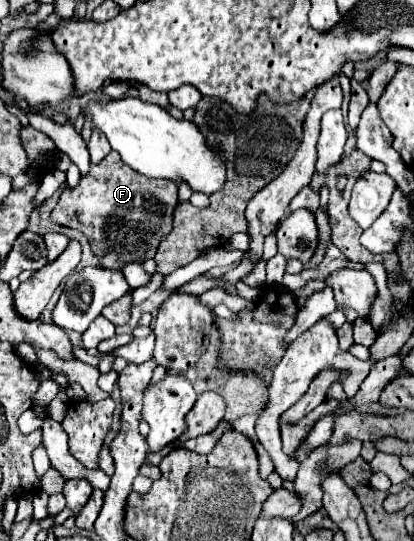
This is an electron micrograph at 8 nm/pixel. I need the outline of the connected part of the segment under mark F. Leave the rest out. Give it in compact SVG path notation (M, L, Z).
M110 151L100 163L90 165L88 175L80 177L76 187L66 187L50 219L58 225L82 231L100 267L122 271L128 263L154 259L158 243L172 231L172 213L178 205L178 187L164 179L140 177L124 167L120 155Z

